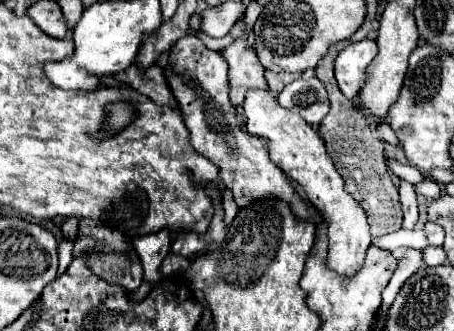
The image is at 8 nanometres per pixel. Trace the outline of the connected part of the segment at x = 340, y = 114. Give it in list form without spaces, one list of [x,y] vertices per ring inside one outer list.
[[[366,19],[366,23],[350,39],[342,41],[342,43],[336,43],[316,67],[316,77],[326,85],[328,99],[330,99],[330,113],[320,123],[318,133],[322,135],[322,139],[326,143],[328,155],[332,157],[336,171],[344,179],[346,191],[366,211],[372,237],[382,237],[382,235],[388,235],[388,233],[398,231],[402,227],[402,207],[400,207],[400,201],[398,201],[398,187],[396,187],[396,183],[394,183],[394,179],[390,175],[390,169],[386,167],[386,163],[382,159],[384,157],[382,155],[382,151],[384,151],[382,141],[378,141],[372,135],[364,115],[360,115],[358,109],[352,105],[352,101],[346,99],[340,93],[340,89],[336,85],[336,79],[334,79],[334,59],[336,59],[336,55],[342,51],[342,47],[346,43],[356,43],[356,41],[364,39],[368,35],[368,31],[370,31],[370,21]]]

